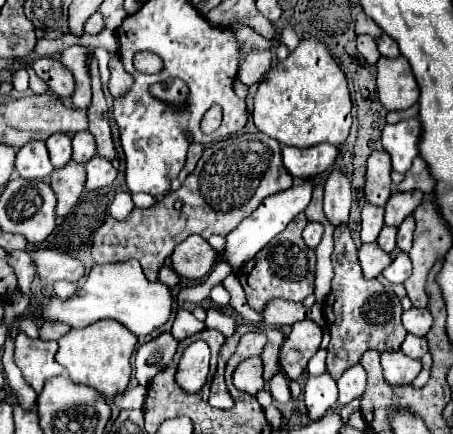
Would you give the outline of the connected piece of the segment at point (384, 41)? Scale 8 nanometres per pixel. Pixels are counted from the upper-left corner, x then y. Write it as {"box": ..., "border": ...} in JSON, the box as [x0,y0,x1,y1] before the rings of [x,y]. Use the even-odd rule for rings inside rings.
{"box":[377,33,399,57],"border":[[[383,33],[383,35],[377,39],[377,45],[379,45],[381,55],[385,55],[385,57],[399,57],[399,47],[397,47],[397,43],[395,43],[389,35]]]}

